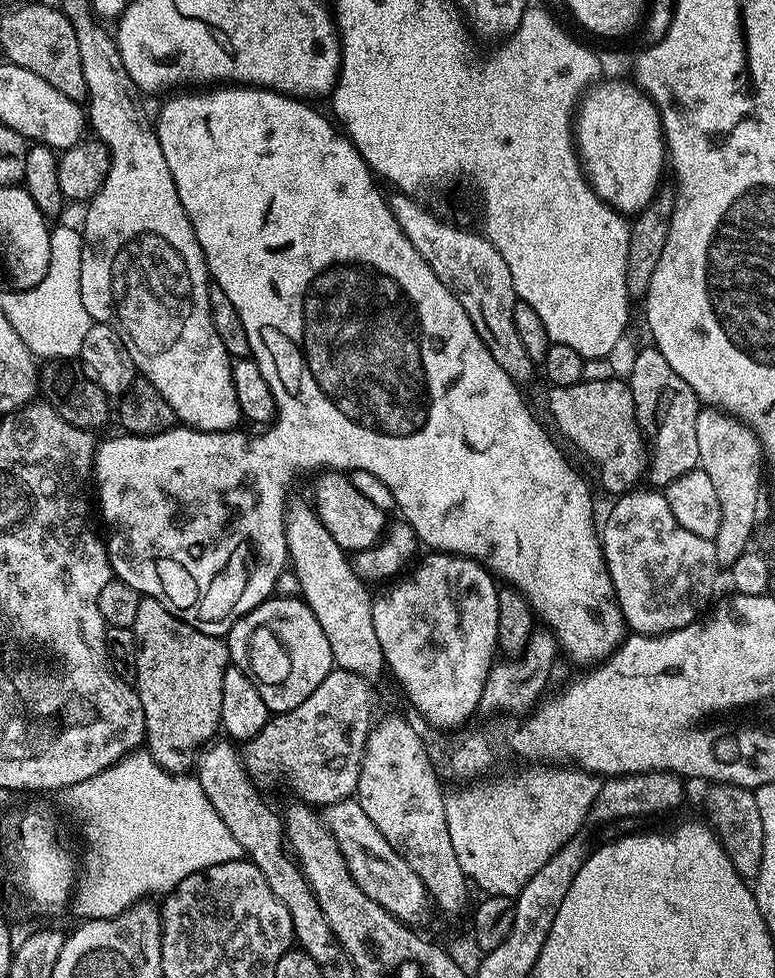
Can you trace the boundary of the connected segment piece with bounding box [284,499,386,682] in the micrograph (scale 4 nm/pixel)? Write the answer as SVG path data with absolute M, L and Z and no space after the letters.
M293 499L284 510L284 525L290 568L300 583L299 595L308 603L310 610L314 610L314 618L318 618L322 631L326 633L333 665L363 676L369 682L375 681L375 676L385 675L382 645L374 630L374 596L368 593L369 585L354 571L351 559L340 549L338 542L330 538L330 530L322 526L315 507L309 501L307 504L304 500Z

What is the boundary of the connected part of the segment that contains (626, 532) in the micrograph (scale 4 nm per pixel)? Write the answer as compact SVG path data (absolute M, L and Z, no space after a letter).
M640 486L623 493L617 500L620 501L602 520L598 535L616 604L622 610L625 625L642 636L660 636L692 624L709 607L708 599L716 588L718 565L712 541L690 534L686 526L678 526L678 518L674 518L674 513L670 511L670 502L666 502L663 491Z

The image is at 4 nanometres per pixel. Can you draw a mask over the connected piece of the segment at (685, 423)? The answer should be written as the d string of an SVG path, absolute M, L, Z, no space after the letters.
M654 346L642 349L633 358L626 383L634 398L636 421L650 449L646 469L647 483L652 486L667 486L699 465L698 414L702 402Z

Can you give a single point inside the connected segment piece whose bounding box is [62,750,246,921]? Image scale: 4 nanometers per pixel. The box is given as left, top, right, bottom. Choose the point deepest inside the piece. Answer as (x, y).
(146, 828)

